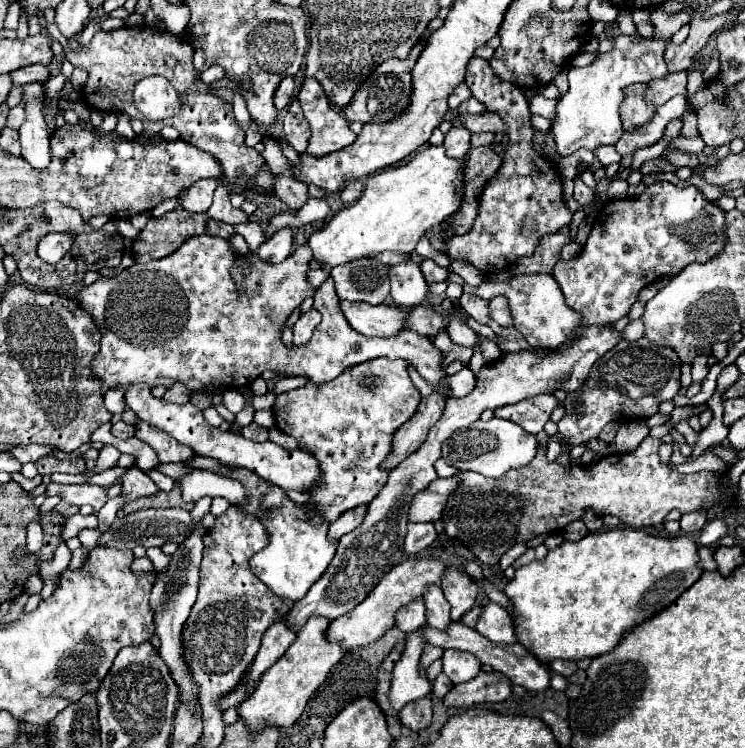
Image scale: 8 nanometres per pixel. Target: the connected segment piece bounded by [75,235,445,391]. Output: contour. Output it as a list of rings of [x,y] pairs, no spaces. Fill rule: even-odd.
[[[199,235],[183,243],[183,249],[175,251],[169,259],[157,259],[149,263],[133,263],[129,269],[123,269],[117,277],[97,279],[93,285],[85,285],[75,293],[77,303],[93,317],[97,329],[101,331],[101,351],[95,357],[93,371],[99,375],[107,387],[119,387],[125,383],[147,383],[149,387],[165,385],[171,387],[175,381],[183,381],[191,391],[209,389],[213,385],[227,387],[245,387],[255,377],[267,369],[279,371],[279,375],[305,375],[313,383],[333,381],[345,369],[371,361],[375,357],[389,359],[407,359],[417,373],[439,391],[439,381],[445,377],[445,371],[439,369],[441,353],[433,347],[427,337],[415,335],[413,331],[401,331],[393,337],[365,337],[355,333],[343,313],[339,311],[339,297],[333,283],[325,283],[317,289],[307,283],[307,271],[311,261],[311,249],[305,245],[295,249],[285,261],[269,265],[257,257],[243,261],[245,275],[245,293],[239,295],[235,283],[231,281],[229,269],[233,265],[233,251],[223,237]],[[315,295],[315,309],[321,313],[321,323],[315,327],[313,339],[305,347],[287,349],[281,343],[281,323],[287,319],[307,297]]]

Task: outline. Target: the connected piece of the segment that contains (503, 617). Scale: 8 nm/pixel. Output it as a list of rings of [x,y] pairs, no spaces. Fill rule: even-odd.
[[[489,601],[483,607],[483,613],[477,619],[475,631],[481,633],[483,637],[487,637],[493,643],[515,643],[509,613],[493,601]]]

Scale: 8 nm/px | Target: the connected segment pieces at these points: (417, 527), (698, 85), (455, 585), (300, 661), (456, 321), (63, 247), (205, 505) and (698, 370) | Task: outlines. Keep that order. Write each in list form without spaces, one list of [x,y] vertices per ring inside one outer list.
[[[409,523],[405,535],[405,553],[415,555],[427,549],[437,539],[437,531],[433,523]]]
[[[694,70],[688,72],[687,91],[689,94],[694,94],[705,86],[705,80],[700,71]]]
[[[451,567],[451,571],[447,571],[445,583],[449,585],[447,591],[443,591],[443,593],[445,593],[445,599],[451,605],[451,619],[459,621],[469,609],[475,607],[479,587],[471,577],[467,577],[457,567]]]
[[[311,617],[303,625],[303,629],[297,633],[297,639],[291,643],[287,653],[263,673],[257,689],[249,695],[247,701],[239,705],[239,717],[245,719],[249,729],[257,731],[265,723],[289,727],[301,717],[305,705],[309,703],[313,693],[319,689],[319,685],[325,681],[331,667],[337,665],[345,655],[339,643],[333,643],[327,639],[329,625],[331,625],[331,619],[327,617]]]
[[[451,307],[451,309],[447,309],[447,315],[449,315],[447,333],[449,333],[451,341],[457,343],[457,345],[463,345],[463,347],[473,347],[477,343],[477,335],[475,335],[473,329],[469,329],[465,325],[465,317],[463,317],[461,309]]]
[[[51,233],[39,241],[37,253],[47,263],[59,263],[65,257],[65,253],[71,249],[73,241],[75,235],[71,233]]]
[[[203,497],[203,499],[199,499],[197,503],[195,503],[195,509],[191,511],[191,517],[199,523],[201,521],[201,517],[205,515],[205,513],[209,513],[209,509],[211,509],[211,497]]]
[[[699,356],[695,359],[692,368],[692,380],[694,382],[701,382],[707,376],[709,369],[707,366],[707,357],[706,356]]]

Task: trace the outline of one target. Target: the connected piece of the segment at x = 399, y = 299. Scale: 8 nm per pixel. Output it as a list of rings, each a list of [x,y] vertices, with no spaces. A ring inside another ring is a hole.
[[[413,261],[391,267],[391,297],[397,307],[417,307],[427,295],[427,281]]]

